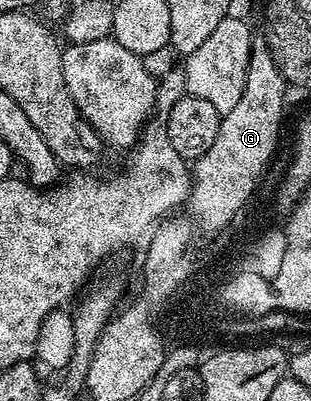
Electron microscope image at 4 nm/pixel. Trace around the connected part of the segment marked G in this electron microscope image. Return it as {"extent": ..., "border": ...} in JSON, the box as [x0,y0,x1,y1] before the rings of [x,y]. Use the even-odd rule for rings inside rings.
{"extent":[189,37,285,227],"border":[[[262,37],[252,38],[247,80],[241,101],[237,101],[237,105],[233,105],[233,109],[229,109],[220,118],[213,145],[209,145],[206,154],[193,163],[195,176],[191,179],[189,206],[194,211],[199,211],[200,219],[203,219],[207,227],[219,227],[235,211],[235,207],[251,189],[263,160],[270,155],[275,128],[285,123],[285,119],[279,115],[282,78],[282,73],[269,53],[267,42]]]}

